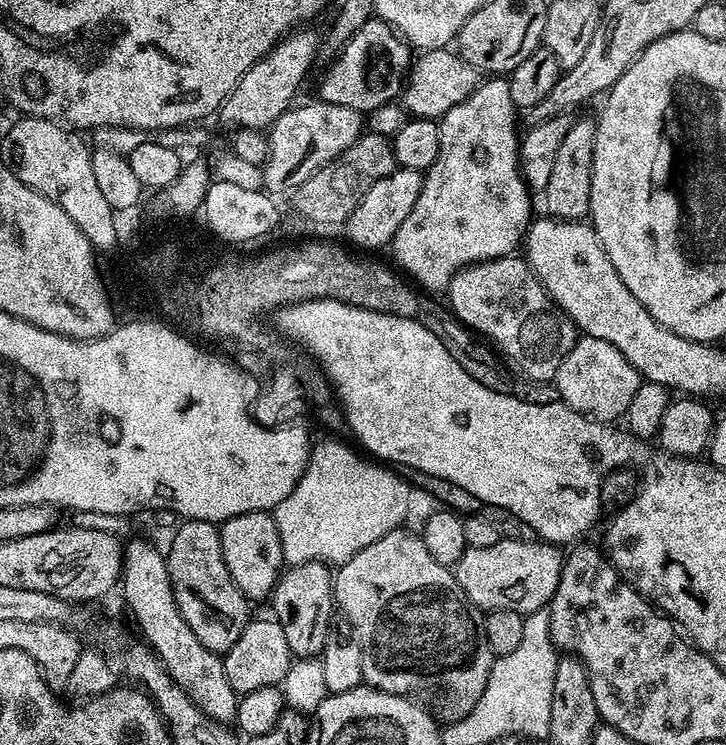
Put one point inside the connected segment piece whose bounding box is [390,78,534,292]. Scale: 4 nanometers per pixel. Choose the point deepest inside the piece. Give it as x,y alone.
474,205

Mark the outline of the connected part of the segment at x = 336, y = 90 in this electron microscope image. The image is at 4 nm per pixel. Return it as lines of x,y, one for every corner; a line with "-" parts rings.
384,20
366,21
339,52
320,80
319,99
334,106
350,106
361,114
372,112
378,106
393,103
401,95
405,73
414,59
413,49
396,29

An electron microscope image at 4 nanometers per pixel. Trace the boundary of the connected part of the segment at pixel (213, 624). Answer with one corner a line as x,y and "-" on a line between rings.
184,520
171,536
172,541
166,547
166,559
178,610
182,610
186,626
194,630
198,642
202,642
206,650
221,654
228,652
230,646
238,642
242,630
246,630
250,601
244,597
242,590
238,590
234,578
230,578
230,570
226,570
220,529
209,520

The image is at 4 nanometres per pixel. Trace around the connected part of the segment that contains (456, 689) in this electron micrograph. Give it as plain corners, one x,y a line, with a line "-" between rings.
397,530
378,538
378,542
370,542
370,546
366,546
366,550
358,550
358,554
354,554
354,558
350,558
346,563
339,565
334,572
331,595
334,597
335,607
336,604
340,607
337,608
339,615
345,616
354,630
358,650
362,650
363,683
367,687
409,698
420,698
423,692
433,692
433,705
431,704
431,707
441,721
451,722
458,718
466,718
466,714
470,714
470,710
474,710
478,698
482,698
482,690
486,690
486,678
490,678
494,659
491,647
487,642
487,635
484,632
482,612
481,609
475,608
470,603
464,591
458,586
455,571
449,565
434,562
434,558
430,558
430,550
426,550
423,540
415,531
404,531

